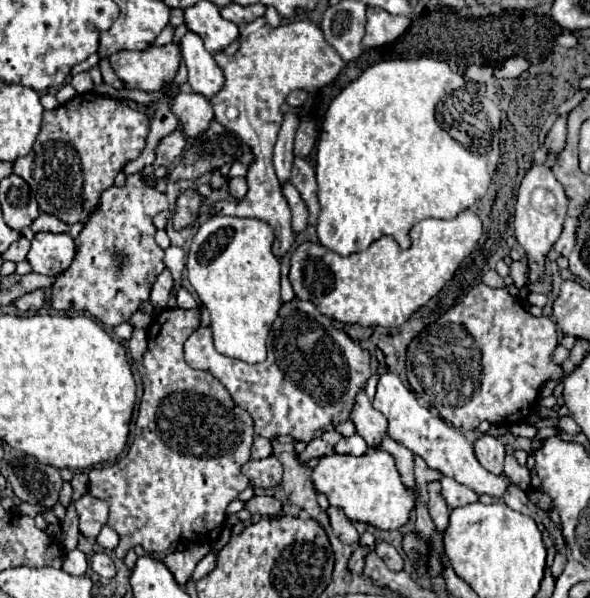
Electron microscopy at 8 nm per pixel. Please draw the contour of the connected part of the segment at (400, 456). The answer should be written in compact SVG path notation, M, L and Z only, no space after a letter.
M385 437L381 449L385 449L387 453L391 453L395 457L395 463L397 463L397 467L401 471L401 477L403 477L405 485L413 487L413 483L415 483L415 479L413 479L413 453L409 449L405 449L403 445L397 445L389 437Z

